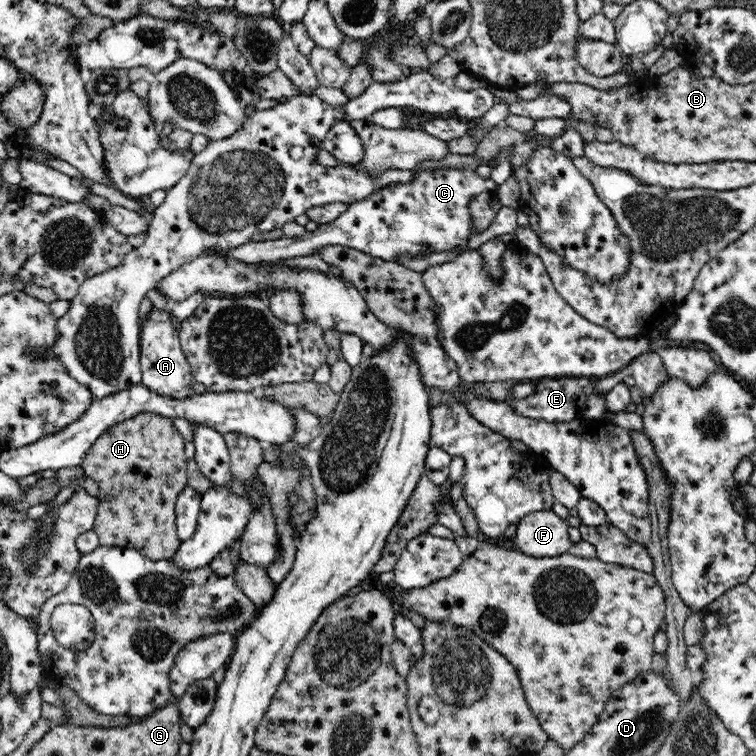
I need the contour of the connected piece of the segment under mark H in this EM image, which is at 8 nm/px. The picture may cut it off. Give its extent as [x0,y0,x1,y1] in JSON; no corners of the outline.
[81,412,188,560]

